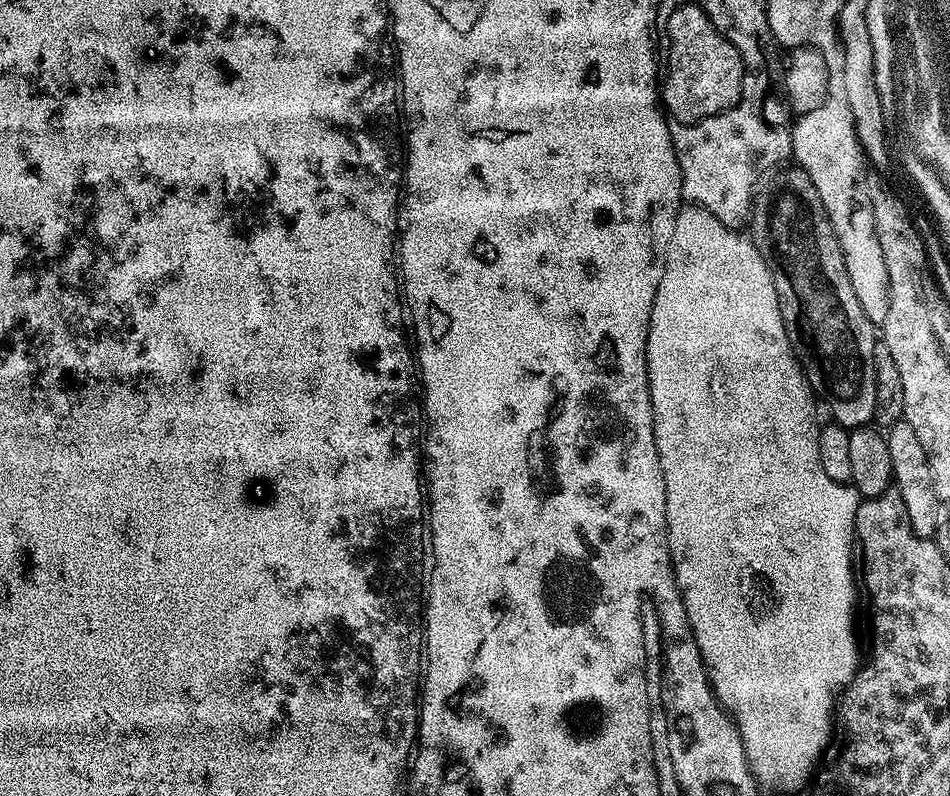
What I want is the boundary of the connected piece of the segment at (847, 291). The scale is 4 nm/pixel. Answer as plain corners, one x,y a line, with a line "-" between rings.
780,166
775,170
769,171
767,175
761,179
750,205
750,225
752,224
752,232
750,231
750,239
756,245
758,254
762,254
762,258
766,262
766,266
770,270
770,274
774,278
774,290
778,294
778,302
782,310
782,322
786,326
786,334
790,338
790,346
792,352
796,355
800,362
800,367
804,370
804,376
808,380
808,384
812,387
813,393
817,397
820,396
828,403
828,408
832,411
831,419
837,424
841,424
846,429
860,428
864,425
873,423
872,415
874,414
874,390
876,389
876,379
874,378
874,346
878,342
878,328
870,322
870,318
866,318
866,310
862,310
858,298
854,295
854,286
850,286
850,274
846,274
846,262
842,258
842,250
838,246
838,238
834,234
834,230
828,221
826,210
822,206
822,202
818,198
818,190
814,190
814,182
810,182
810,174
806,174
806,170
802,170
799,166
791,166
792,168
784,168
788,166

